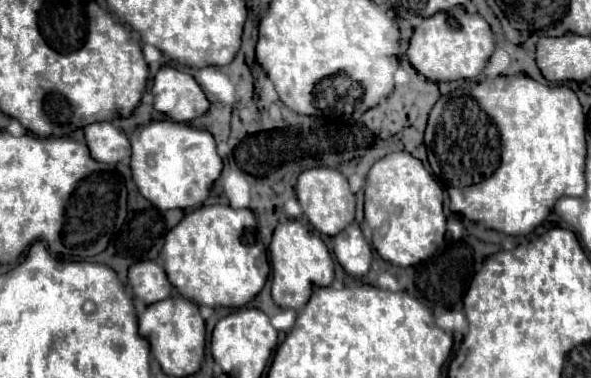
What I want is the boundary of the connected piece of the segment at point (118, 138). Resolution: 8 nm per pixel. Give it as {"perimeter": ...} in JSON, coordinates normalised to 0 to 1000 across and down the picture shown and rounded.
{"perimeter":[[[184,320],[154,325],[144,336],[144,373],[157,421],[171,431],[201,431],[222,410],[215,357]]]}

